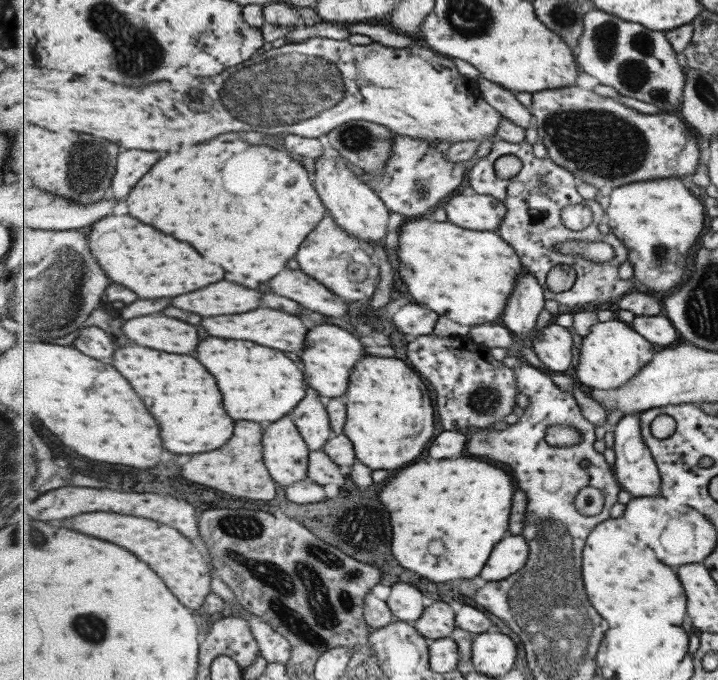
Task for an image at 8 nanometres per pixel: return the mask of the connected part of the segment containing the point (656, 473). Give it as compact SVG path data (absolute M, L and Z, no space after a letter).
M634 412L625 415L612 428L614 431L613 449L616 455L614 469L620 483L627 486L625 490L629 490L633 496L661 496L662 476L651 449L644 439L641 428L641 413Z

